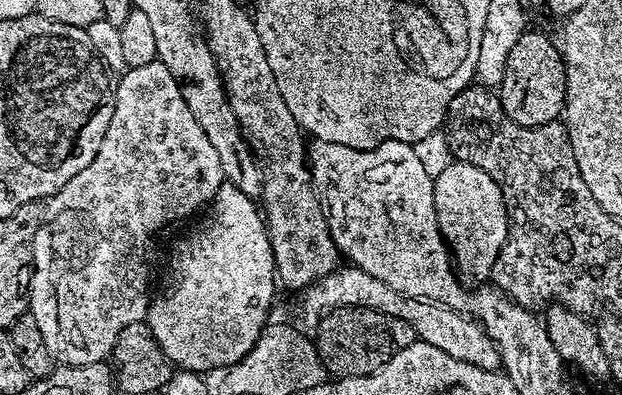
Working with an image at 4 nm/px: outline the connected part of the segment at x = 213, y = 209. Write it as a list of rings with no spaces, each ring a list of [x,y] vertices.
[[[225,183],[219,188],[214,202],[210,206],[209,220],[204,224],[203,231],[193,231],[193,235],[189,239],[185,239],[185,243],[177,251],[177,255],[171,258],[169,273],[162,282],[164,283],[163,290],[161,290],[160,293],[158,290],[158,292],[152,296],[147,306],[147,316],[145,318],[147,326],[153,331],[156,341],[162,346],[167,357],[180,369],[208,371],[207,369],[215,369],[218,365],[223,365],[222,367],[234,365],[236,361],[243,360],[243,356],[246,355],[246,353],[251,352],[251,348],[257,343],[261,331],[269,324],[269,318],[273,313],[273,302],[276,297],[275,260],[273,259],[271,240],[267,234],[267,223],[264,214],[257,204],[256,198],[254,201],[254,199],[250,197],[251,195],[248,190],[240,188],[239,185],[235,183]]]

